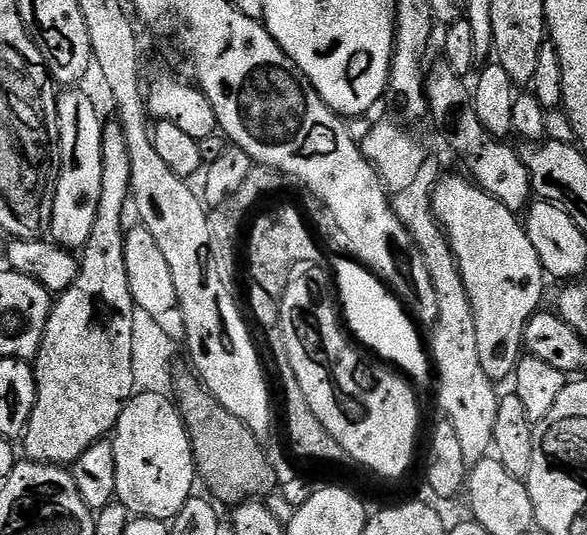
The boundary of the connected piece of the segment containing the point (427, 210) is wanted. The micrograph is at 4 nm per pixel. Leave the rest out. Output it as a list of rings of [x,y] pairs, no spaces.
[[[428,155],[414,182],[405,191],[394,194],[393,208],[397,217],[401,219],[401,223],[405,223],[405,227],[421,247],[429,271],[433,275],[433,287],[437,291],[439,301],[439,319],[434,322],[435,334],[432,335],[431,341],[429,337],[429,353],[433,358],[433,369],[437,377],[439,373],[439,405],[444,411],[442,414],[449,418],[455,425],[455,429],[457,429],[465,467],[470,471],[490,454],[494,446],[494,429],[501,393],[499,394],[495,390],[498,389],[496,382],[492,381],[491,376],[485,371],[485,367],[481,367],[481,355],[477,355],[477,327],[475,326],[475,316],[471,310],[471,300],[465,291],[465,283],[459,274],[459,264],[455,261],[454,253],[451,252],[451,243],[448,241],[447,234],[443,232],[443,227],[433,211],[435,187],[439,184],[444,173],[442,163],[435,158],[435,155]]]

